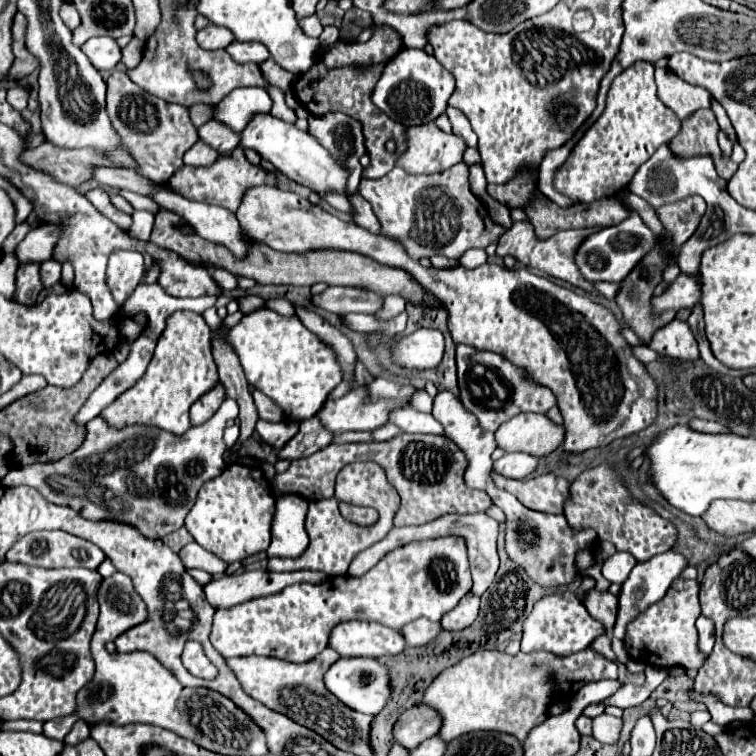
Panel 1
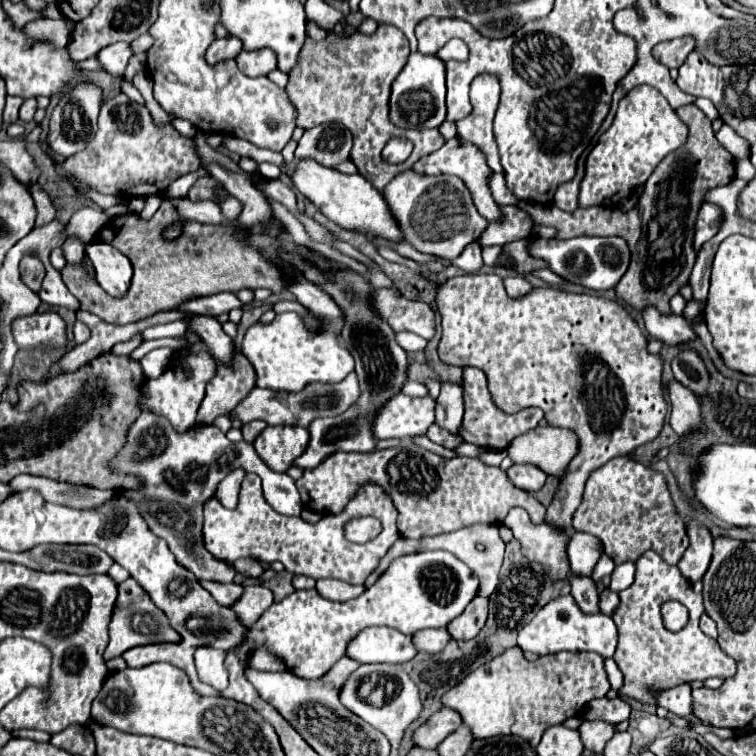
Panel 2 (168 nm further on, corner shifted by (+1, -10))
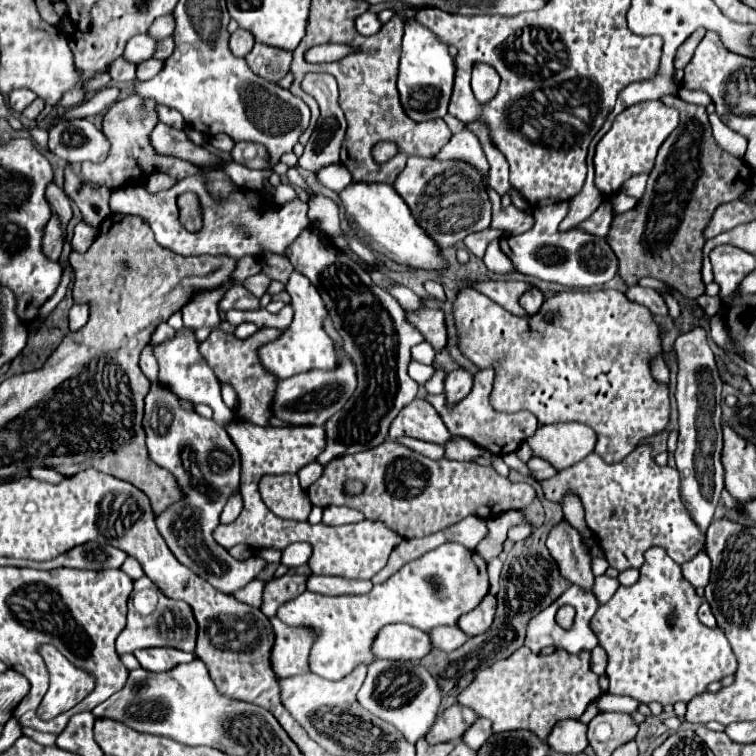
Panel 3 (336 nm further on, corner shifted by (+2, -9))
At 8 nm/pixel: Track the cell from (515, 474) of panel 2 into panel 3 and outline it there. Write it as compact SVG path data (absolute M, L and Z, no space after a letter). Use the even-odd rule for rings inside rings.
M531 457L531 459L527 461L527 467L529 467L531 477L537 479L537 481L549 479L549 477L553 477L553 475L557 473L557 471L555 471L547 461L543 461L543 459L539 459L539 457Z

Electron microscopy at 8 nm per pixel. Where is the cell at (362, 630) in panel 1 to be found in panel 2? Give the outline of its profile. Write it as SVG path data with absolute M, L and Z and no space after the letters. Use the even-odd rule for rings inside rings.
M372 626L360 632L356 640L350 642L348 656L360 664L368 662L408 662L418 654L412 636L398 632L388 626Z

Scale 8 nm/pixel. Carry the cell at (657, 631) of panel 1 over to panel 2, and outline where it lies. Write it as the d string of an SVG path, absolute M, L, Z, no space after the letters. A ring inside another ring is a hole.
M648 550L638 558L634 584L622 590L618 596L620 604L612 614L612 620L618 626L618 648L614 652L614 660L624 674L624 684L618 690L618 696L636 698L642 704L656 706L656 696L662 690L712 676L730 678L736 674L737 663L734 659L718 646L716 640L708 638L698 628L698 620L704 614L702 594L696 594L680 570L666 564L654 550ZM654 598L672 598L682 602L690 612L688 624L680 632L664 630L662 614L660 608L654 606Z

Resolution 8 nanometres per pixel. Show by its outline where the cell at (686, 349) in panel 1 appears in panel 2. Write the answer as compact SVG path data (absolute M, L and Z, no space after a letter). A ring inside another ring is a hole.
M654 306L644 308L644 324L650 336L656 336L664 344L682 344L694 338L694 330L684 316L662 314Z

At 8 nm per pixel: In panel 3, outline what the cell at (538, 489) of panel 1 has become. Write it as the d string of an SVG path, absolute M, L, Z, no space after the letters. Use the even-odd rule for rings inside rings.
M383 441L369 451L333 459L323 467L323 475L307 489L307 495L311 503L319 507L353 507L367 519L383 521L391 531L405 539L433 535L469 515L491 519L509 509L525 509L537 499L537 493L529 483L511 483L493 467L483 467L473 461L435 461L391 441ZM351 479L363 483L359 495L345 493L345 483Z

